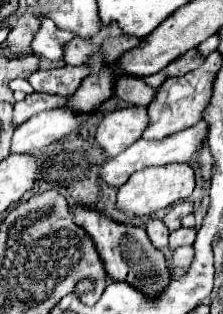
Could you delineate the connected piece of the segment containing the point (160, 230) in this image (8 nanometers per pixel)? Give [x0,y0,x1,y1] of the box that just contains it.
[145,217,169,247]

